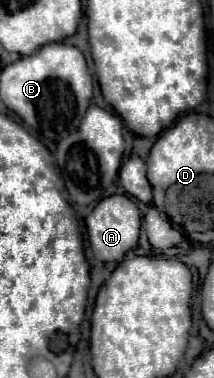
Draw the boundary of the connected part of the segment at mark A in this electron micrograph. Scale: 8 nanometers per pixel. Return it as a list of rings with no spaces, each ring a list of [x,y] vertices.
[[[113,194],[109,198],[103,198],[93,212],[87,216],[87,234],[89,244],[97,260],[101,262],[119,262],[123,256],[137,246],[139,240],[139,228],[141,228],[142,214],[139,208],[125,196],[125,194]]]

